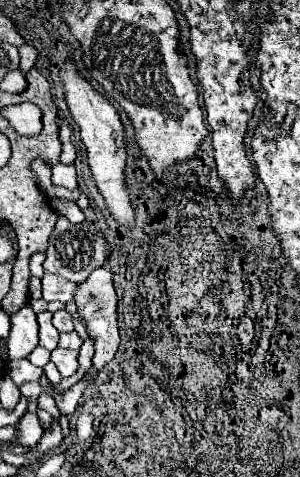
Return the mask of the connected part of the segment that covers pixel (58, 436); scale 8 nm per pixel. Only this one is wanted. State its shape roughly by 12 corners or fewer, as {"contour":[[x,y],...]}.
{"contour":[[53,419],[51,433],[44,433],[38,449],[48,449],[62,443],[62,429]]}

